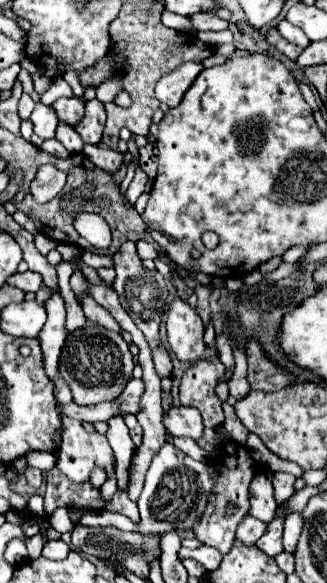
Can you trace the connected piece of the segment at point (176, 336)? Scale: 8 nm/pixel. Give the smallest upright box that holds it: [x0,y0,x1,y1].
[167,298,205,362]

